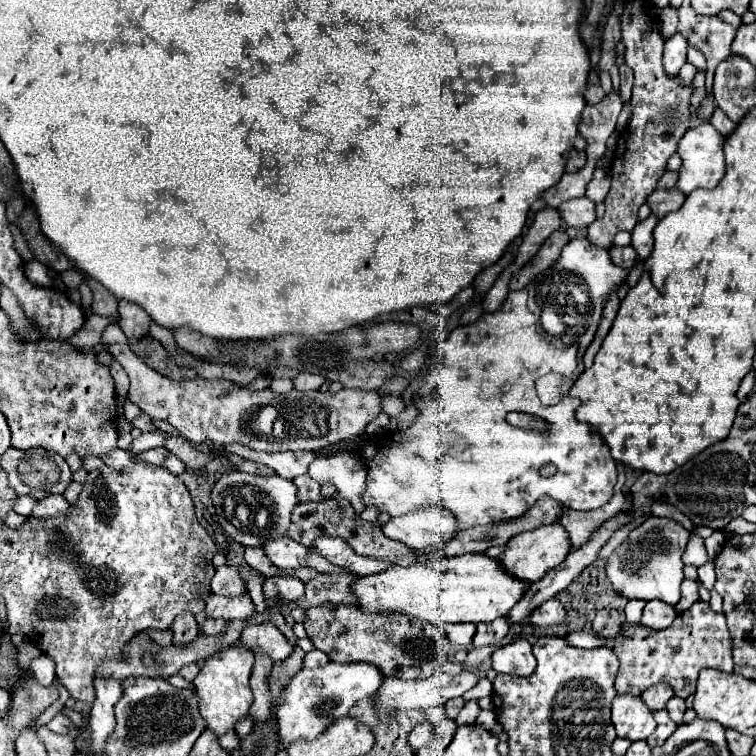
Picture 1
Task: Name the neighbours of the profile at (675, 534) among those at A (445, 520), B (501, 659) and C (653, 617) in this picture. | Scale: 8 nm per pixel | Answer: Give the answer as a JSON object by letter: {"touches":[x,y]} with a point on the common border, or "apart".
{"A":"apart","B":"apart","C":{"touches":[661,601]}}

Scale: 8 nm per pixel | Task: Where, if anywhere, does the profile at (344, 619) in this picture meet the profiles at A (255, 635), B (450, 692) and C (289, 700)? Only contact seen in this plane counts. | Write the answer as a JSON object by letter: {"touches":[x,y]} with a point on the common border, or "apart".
{"A":"apart","B":{"touches":[412,679]},"C":{"touches":[362,662]}}

